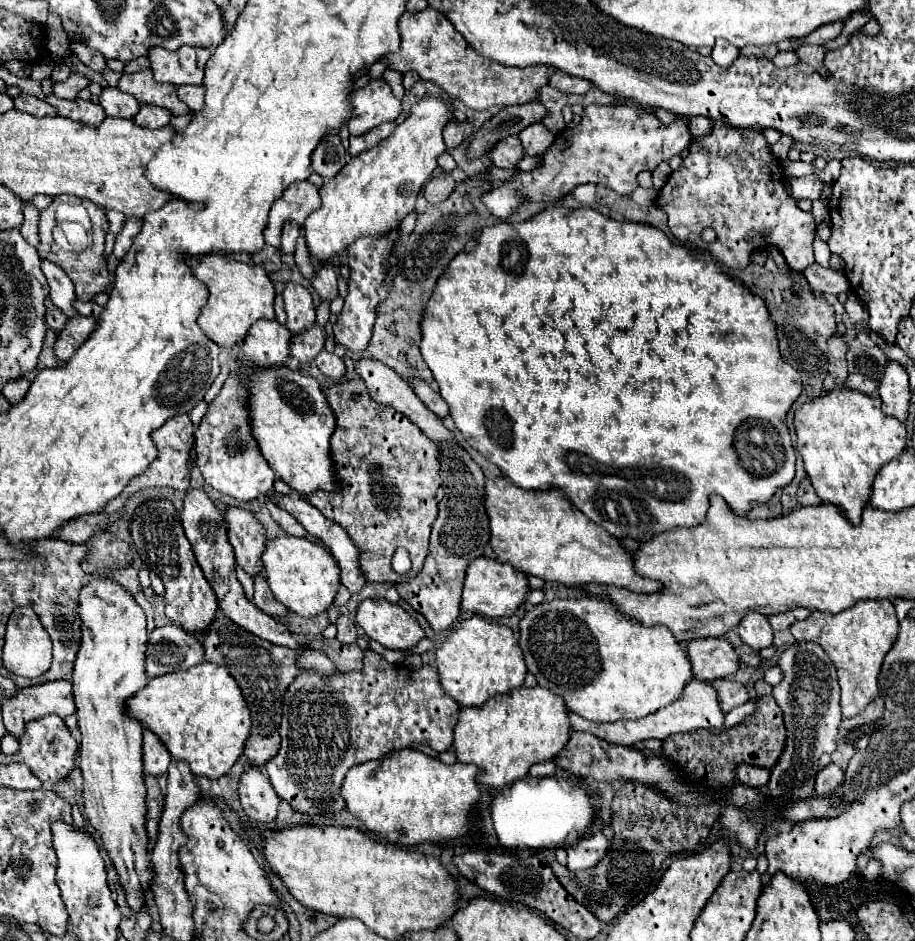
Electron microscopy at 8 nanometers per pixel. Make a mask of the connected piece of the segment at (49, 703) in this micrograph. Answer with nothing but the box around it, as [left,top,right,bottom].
[2,680,76,736]

